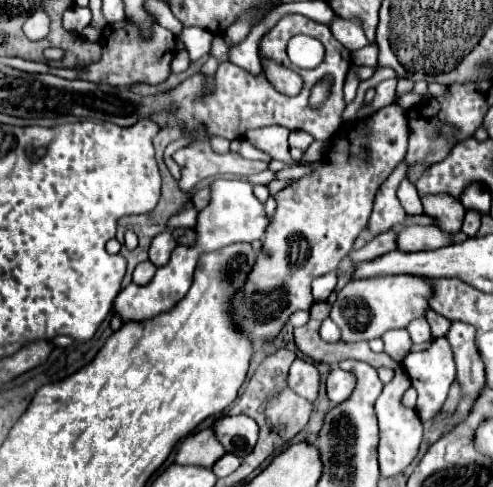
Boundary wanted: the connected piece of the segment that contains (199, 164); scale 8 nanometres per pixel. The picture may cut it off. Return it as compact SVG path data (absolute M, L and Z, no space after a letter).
M206 141L190 143L188 147L178 149L172 155L172 159L180 165L180 171L182 171L180 187L184 191L190 191L198 181L212 177L212 175L228 173L228 175L246 177L252 173L266 171L266 167L268 167L264 161L250 161L234 151L218 155L212 151L212 147Z

